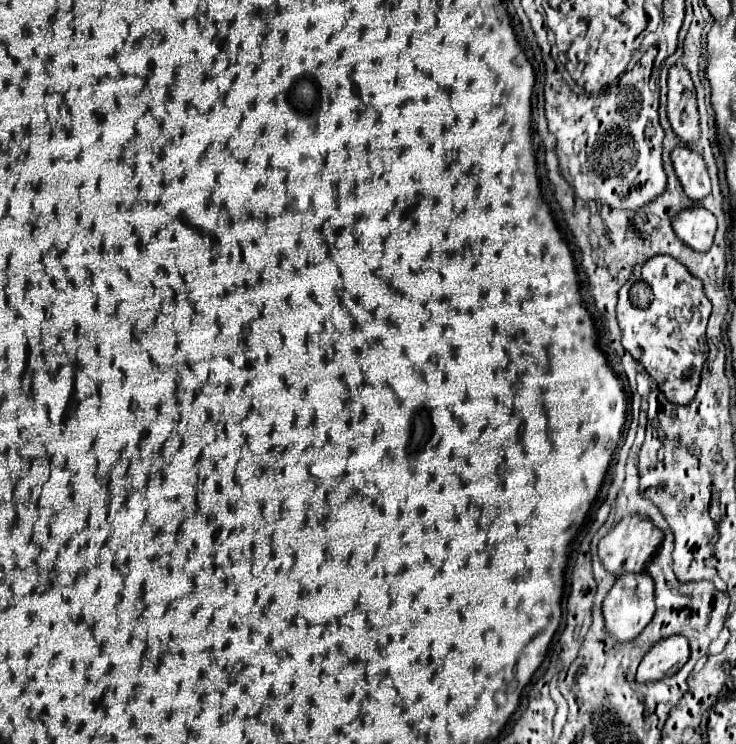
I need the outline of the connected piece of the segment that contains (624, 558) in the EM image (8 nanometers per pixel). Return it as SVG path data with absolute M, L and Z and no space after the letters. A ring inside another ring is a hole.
M630 515L624 517L616 527L610 529L610 533L600 539L598 543L598 553L602 559L604 569L612 571L614 575L622 575L622 573L638 573L646 569L648 559L652 559L652 555L658 551L658 547L662 545L662 537L664 533L646 517L640 515Z

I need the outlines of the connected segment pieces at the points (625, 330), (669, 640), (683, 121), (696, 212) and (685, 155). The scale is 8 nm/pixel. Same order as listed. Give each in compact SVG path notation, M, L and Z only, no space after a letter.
M668 255L652 257L644 261L644 265L636 265L632 271L632 277L628 277L626 285L618 289L618 323L622 331L622 347L644 365L646 373L658 381L660 391L666 395L668 401L674 405L686 405L692 401L692 397L698 391L700 383L700 371L708 357L708 345L706 345L706 325L710 317L710 301L704 295L702 283L684 267L680 261Z
M680 635L666 637L658 641L644 655L636 679L640 683L648 683L648 681L660 681L664 677L670 677L684 667L688 657L690 657L690 645L686 637Z
M670 67L668 71L668 119L682 143L696 141L700 135L696 91L686 67Z
M704 207L682 209L672 219L674 233L692 249L706 251L712 247L716 233L716 217Z
M686 145L674 147L670 157L686 195L692 201L704 199L710 193L710 177L708 177L704 159L692 149L688 149Z

